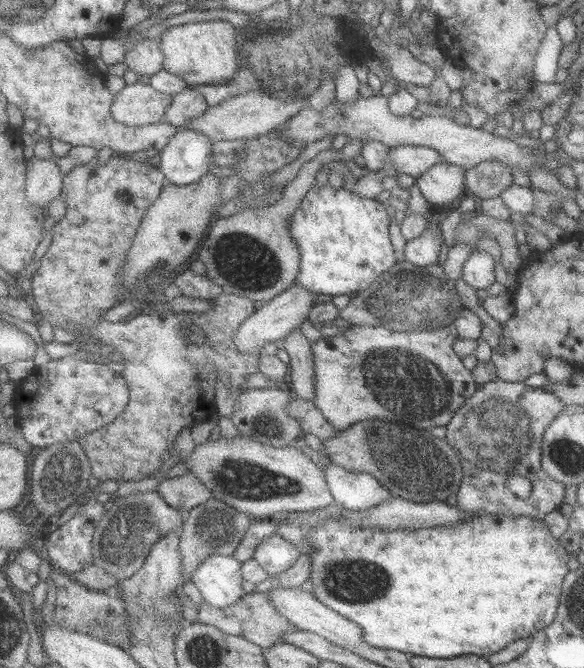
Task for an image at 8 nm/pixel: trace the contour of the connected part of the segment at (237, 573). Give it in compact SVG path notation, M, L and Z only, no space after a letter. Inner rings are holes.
M214 554L207 557L198 566L191 581L201 592L203 600L217 608L225 608L234 605L249 589L247 582L243 578L242 566L243 563L234 555Z

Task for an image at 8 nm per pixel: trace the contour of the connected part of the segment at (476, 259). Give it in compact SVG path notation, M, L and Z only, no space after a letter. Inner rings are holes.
M471 252L462 266L462 279L475 289L489 288L497 281L495 258L489 252Z

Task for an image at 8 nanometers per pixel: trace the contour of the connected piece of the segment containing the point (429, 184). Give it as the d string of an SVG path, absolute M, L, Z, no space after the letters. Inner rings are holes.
M446 161L431 167L415 184L434 208L456 204L468 192L466 169Z

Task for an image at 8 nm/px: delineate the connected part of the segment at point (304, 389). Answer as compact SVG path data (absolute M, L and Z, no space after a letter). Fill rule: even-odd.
M299 327L284 338L284 350L291 362L291 382L296 396L315 402L315 366L312 342Z

